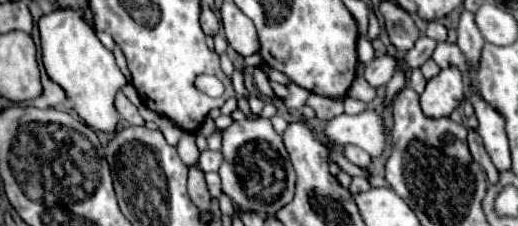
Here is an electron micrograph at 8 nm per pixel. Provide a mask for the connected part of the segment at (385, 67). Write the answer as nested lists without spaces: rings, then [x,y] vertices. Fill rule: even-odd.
[[[386,54],[386,56],[382,56],[382,58],[374,58],[370,64],[366,64],[364,76],[366,76],[366,80],[368,80],[374,88],[378,88],[378,86],[388,84],[388,80],[390,80],[392,74],[396,72],[396,68],[398,68],[396,58],[390,56],[390,54]]]

